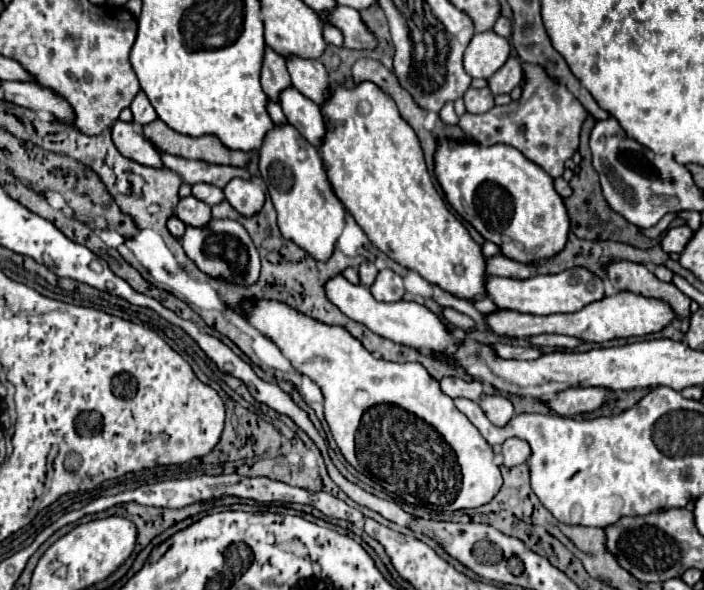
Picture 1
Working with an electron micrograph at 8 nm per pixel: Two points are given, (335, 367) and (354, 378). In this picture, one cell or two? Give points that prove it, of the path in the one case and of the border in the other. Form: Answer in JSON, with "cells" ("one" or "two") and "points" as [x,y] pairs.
{"cells":"one","points":[[344,375]]}

